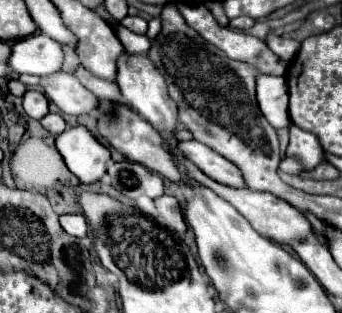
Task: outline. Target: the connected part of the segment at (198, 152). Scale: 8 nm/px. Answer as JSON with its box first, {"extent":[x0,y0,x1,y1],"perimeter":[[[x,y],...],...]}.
{"extent":[179,139,245,187],"perimeter":[[[191,139],[191,141],[181,141],[179,151],[183,151],[183,155],[211,179],[223,185],[231,185],[231,187],[245,187],[241,171],[231,161],[215,153],[211,147]]]}

